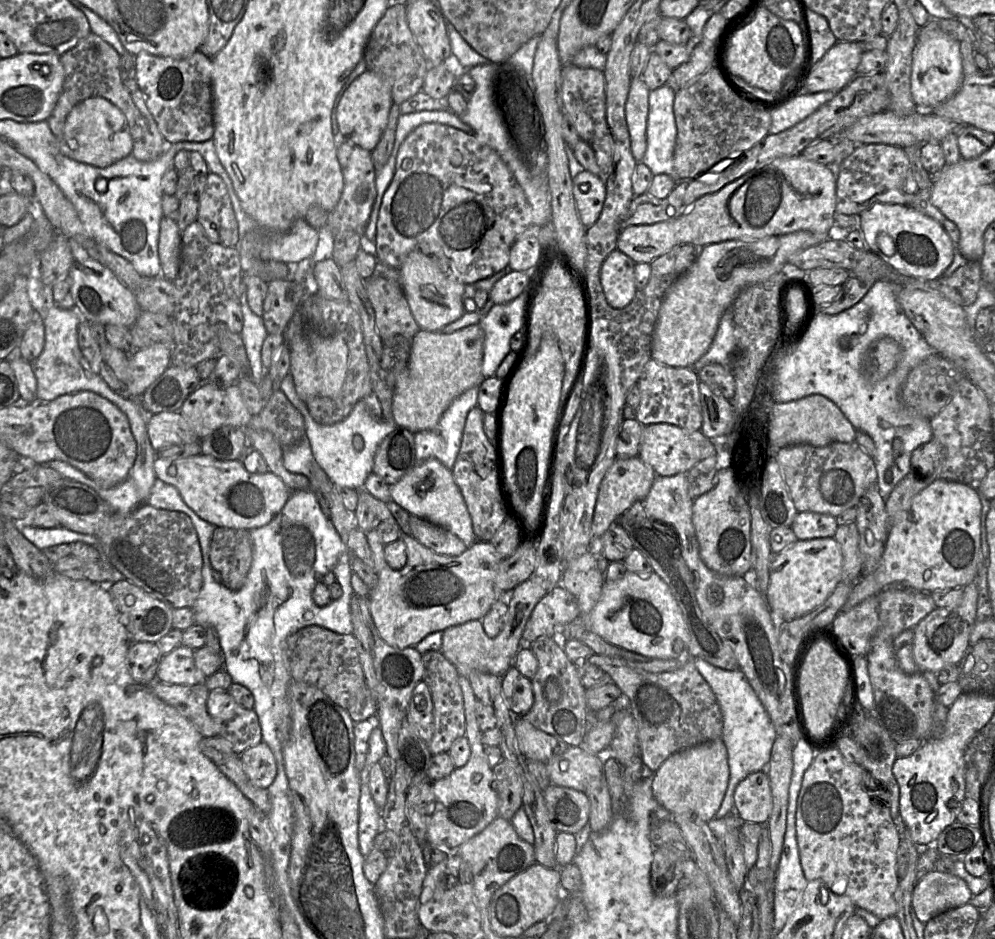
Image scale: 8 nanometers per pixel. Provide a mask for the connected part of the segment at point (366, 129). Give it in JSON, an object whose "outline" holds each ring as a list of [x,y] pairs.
{"outline":[[[371,71],[359,75],[345,90],[337,107],[337,123],[345,141],[372,152],[385,130],[392,105],[391,88],[384,78]]]}

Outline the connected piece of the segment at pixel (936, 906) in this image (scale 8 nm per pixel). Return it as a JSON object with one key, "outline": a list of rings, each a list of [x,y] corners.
{"outline":[[[933,870],[915,884],[912,908],[922,923],[938,914],[969,903],[974,895],[960,877]]]}

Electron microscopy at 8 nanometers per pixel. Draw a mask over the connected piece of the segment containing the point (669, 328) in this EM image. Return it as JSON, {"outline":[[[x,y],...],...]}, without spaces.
{"outline":[[[799,230],[760,239],[727,240],[700,248],[691,267],[664,294],[652,334],[651,358],[670,367],[693,367],[709,349],[722,315],[743,289],[765,281],[778,273],[793,254],[828,238],[828,233]]]}

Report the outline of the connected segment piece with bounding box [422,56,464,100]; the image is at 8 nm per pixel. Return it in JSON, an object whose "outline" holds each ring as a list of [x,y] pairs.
{"outline":[[[451,56],[448,63],[429,66],[422,90],[433,99],[445,100],[454,88],[460,69],[464,68],[460,66],[455,56]]]}

